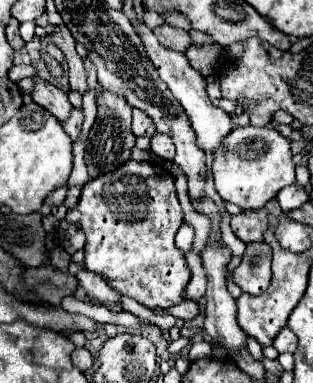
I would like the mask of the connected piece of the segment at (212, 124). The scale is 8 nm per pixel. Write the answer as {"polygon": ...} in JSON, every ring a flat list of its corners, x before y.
{"polygon":[[138,16,132,20,132,26,134,26,136,34,140,36,140,40,142,40,144,48,146,48,146,54,150,56,150,60,152,60,154,68,158,70,160,78,168,84,172,96,174,96,174,98,180,102,180,106,184,108,184,112,186,112,186,116,188,116,188,120,190,120,190,124,192,124,192,130,196,132,196,144,198,144,198,148,200,148,202,152,206,152,206,154,214,154,216,150,220,150,220,148,222,148,222,142,224,142,224,136,228,136,234,126,232,126,232,118,230,118,222,108,218,108,218,106,214,106,214,104,210,102,210,98,208,98,208,94,206,94,206,90,204,90,204,88,206,88,204,76,202,76,200,72,196,72,196,70,190,66,190,62,186,60,186,56,184,56,182,52,164,48,164,46,158,42,158,38,154,36,154,32,152,32]]}

